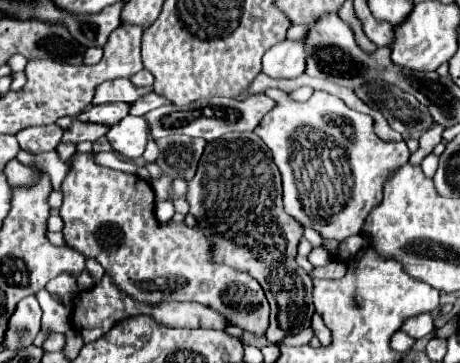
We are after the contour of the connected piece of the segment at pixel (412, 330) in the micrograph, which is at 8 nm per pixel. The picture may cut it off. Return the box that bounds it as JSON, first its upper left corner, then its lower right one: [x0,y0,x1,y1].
[400,313,434,339]

